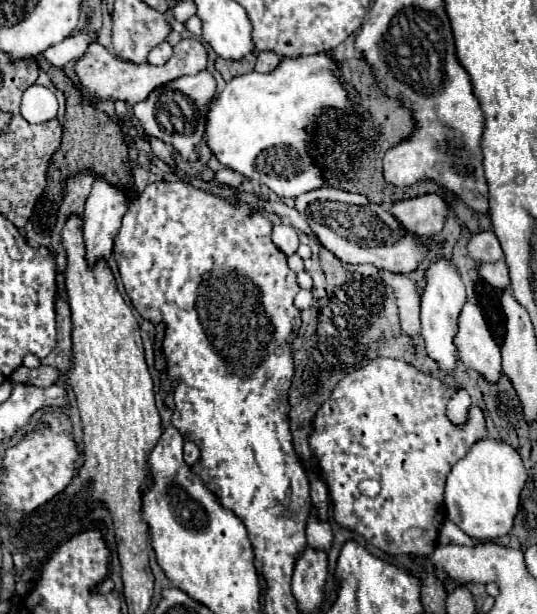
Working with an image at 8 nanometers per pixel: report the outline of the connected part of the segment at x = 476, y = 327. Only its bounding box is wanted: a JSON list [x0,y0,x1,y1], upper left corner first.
[455,303,501,383]

